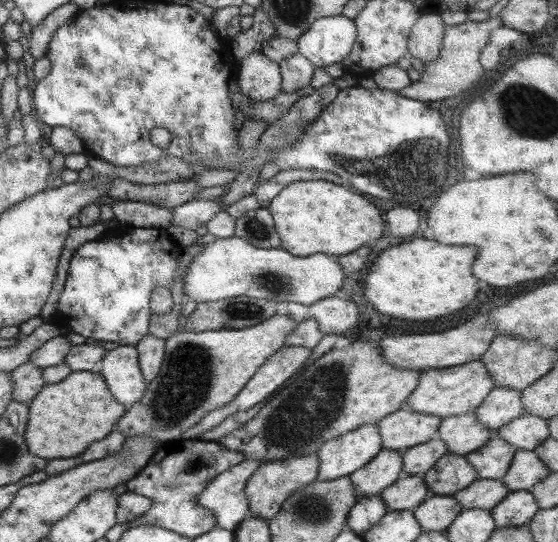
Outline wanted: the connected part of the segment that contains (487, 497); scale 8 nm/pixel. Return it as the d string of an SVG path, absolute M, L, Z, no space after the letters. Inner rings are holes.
M476 479L468 486L456 491L451 497L463 509L482 509L490 511L509 490L500 480Z

